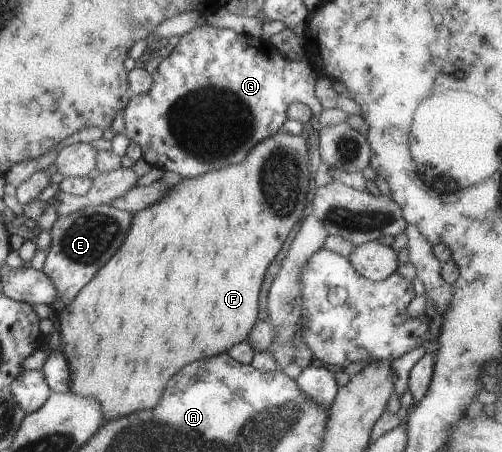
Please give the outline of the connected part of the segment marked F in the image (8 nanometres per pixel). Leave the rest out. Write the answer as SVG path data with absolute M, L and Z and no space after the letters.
M282 127L273 136L257 142L243 162L229 164L221 170L211 170L211 172L205 172L205 174L199 174L199 176L182 178L180 183L171 187L169 194L163 200L159 200L157 204L151 204L151 206L133 214L131 228L129 228L123 244L119 246L119 250L107 260L105 266L101 266L99 272L95 274L95 278L79 292L79 295L73 301L57 307L54 315L61 323L59 348L65 354L65 358L69 362L69 368L71 368L70 392L75 392L79 396L91 396L97 402L101 402L103 418L105 418L104 423L123 418L123 416L135 413L141 408L155 406L155 402L159 402L161 392L163 392L165 384L169 382L169 378L173 374L177 374L183 366L195 362L197 358L209 358L226 353L231 346L248 341L253 326L258 322L259 294L261 284L263 284L263 276L265 276L267 268L282 249L293 226L301 222L303 210L308 202L307 192L309 179L311 178L308 171L310 164L308 149L307 140L301 136L288 134Z

